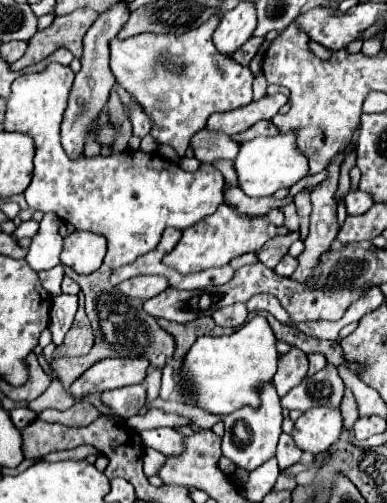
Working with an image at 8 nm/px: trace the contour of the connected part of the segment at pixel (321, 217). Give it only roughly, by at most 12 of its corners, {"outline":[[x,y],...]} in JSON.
{"outline":[[339,153],[329,177],[311,193],[313,213],[305,251],[291,279],[307,283],[337,237]]}

